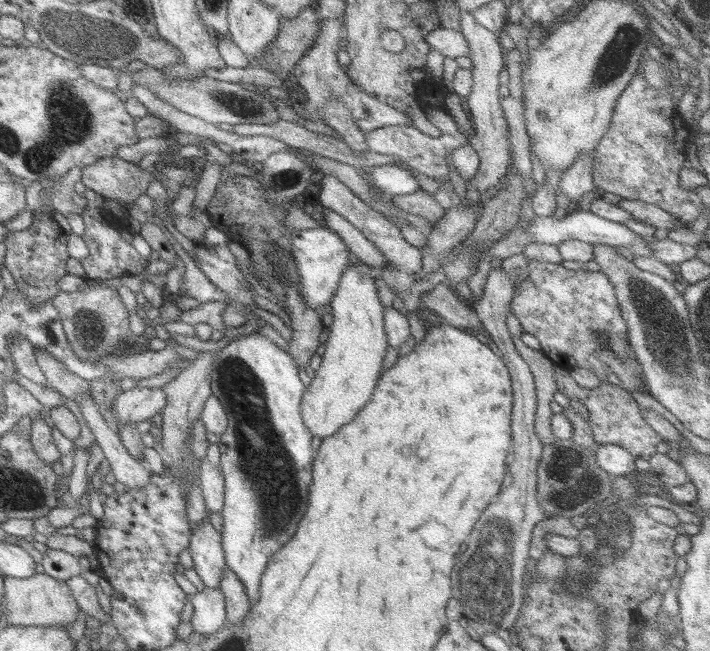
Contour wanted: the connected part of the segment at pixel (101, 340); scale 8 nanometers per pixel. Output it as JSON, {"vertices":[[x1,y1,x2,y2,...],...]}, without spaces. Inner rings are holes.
{"vertices":[[93,285,71,293,60,290,51,301,74,354,82,360,95,362,102,356,112,354,112,350,130,336,128,310,114,287]]}

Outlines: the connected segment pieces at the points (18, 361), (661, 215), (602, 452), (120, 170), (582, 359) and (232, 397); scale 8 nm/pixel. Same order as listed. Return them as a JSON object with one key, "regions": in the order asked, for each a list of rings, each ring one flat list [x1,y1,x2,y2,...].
{"regions":[[[18,336,10,338,10,355,14,368,19,374,40,386,48,387,46,377,36,362,34,346,26,338,18,338]],[[622,199,617,206,630,212,634,220,643,222,644,224,657,228,667,228,668,230,680,227,682,223,674,216,670,216,668,212,660,209,658,206,641,202,640,200]],[[615,444,596,447,596,464,612,476,632,476,636,473,635,458,624,448]],[[107,157,83,168,81,181,104,199,116,200,129,210,135,201,147,194,151,182,157,178,152,169,142,170,136,163,119,157]],[[527,259,528,277,514,285,510,310,518,318,522,332,538,338,541,352,555,366,587,368,600,382,610,383,630,392,649,392,640,364,628,344,628,326,612,283,602,272,566,270,561,264]],[[251,333,241,336,239,339,234,339,230,344,220,349,214,355,214,369,212,369,212,379,210,379,210,388,212,388,212,395,218,398,218,401,224,406,226,416,228,418,228,426,226,430,220,435,219,449,220,449,220,469,224,476,224,506,220,514,223,518,222,532,220,532,222,540,222,548,225,556,225,563,230,568,236,578,242,582,244,591,246,592,248,603,252,606,259,598,260,580,261,576,266,570,266,566,270,557,284,544,294,536,295,530,298,528,298,522,302,520,306,504,308,504,308,487,312,482,312,461,314,461,315,453,312,450,312,432,304,426,302,414,300,414,301,398,306,391,306,386,302,383,304,376,302,370,294,363,294,358,289,355,287,351,280,349,274,341,260,333]]]}

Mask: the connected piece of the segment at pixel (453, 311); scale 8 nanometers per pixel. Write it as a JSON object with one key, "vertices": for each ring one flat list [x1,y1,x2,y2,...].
{"vertices":[[446,282,439,283,432,291,424,293,421,304,428,306,438,316,442,316,444,325,450,325,463,330,478,329,490,338,477,314,467,303,461,301,461,298,452,293]]}

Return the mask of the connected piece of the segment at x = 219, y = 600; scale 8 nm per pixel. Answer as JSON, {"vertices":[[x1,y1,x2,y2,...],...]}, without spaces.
{"vertices":[[206,588,194,595,187,595,187,601,192,603,194,614,190,620,195,634,210,635,225,626,226,610,225,596,219,588]]}

